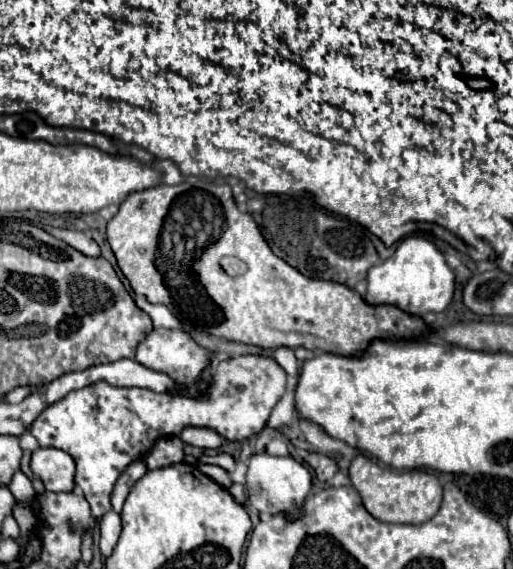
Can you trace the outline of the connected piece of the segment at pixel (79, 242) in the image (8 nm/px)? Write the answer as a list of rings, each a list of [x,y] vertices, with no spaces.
[[[48,227],[48,231],[62,239],[64,243],[68,243],[70,247],[82,251],[84,255],[90,255],[90,257],[98,257],[100,255],[100,247],[96,245],[96,241],[88,235],[84,235],[82,231],[76,231],[76,229],[54,229],[54,227]]]

